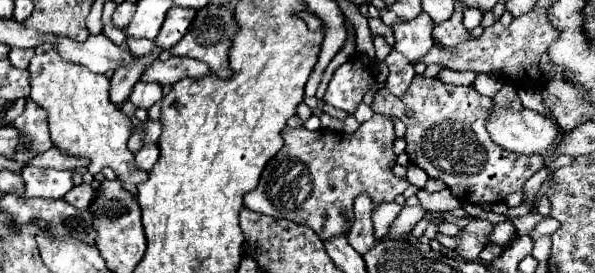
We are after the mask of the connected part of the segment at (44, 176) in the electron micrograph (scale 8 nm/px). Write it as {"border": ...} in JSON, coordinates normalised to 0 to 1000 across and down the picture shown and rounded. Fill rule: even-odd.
{"border":[[[45,608],[35,630],[42,667],[42,718],[72,718],[72,725],[106,725],[119,689],[123,630],[119,623],[92,623],[92,615],[62,615]]]}

